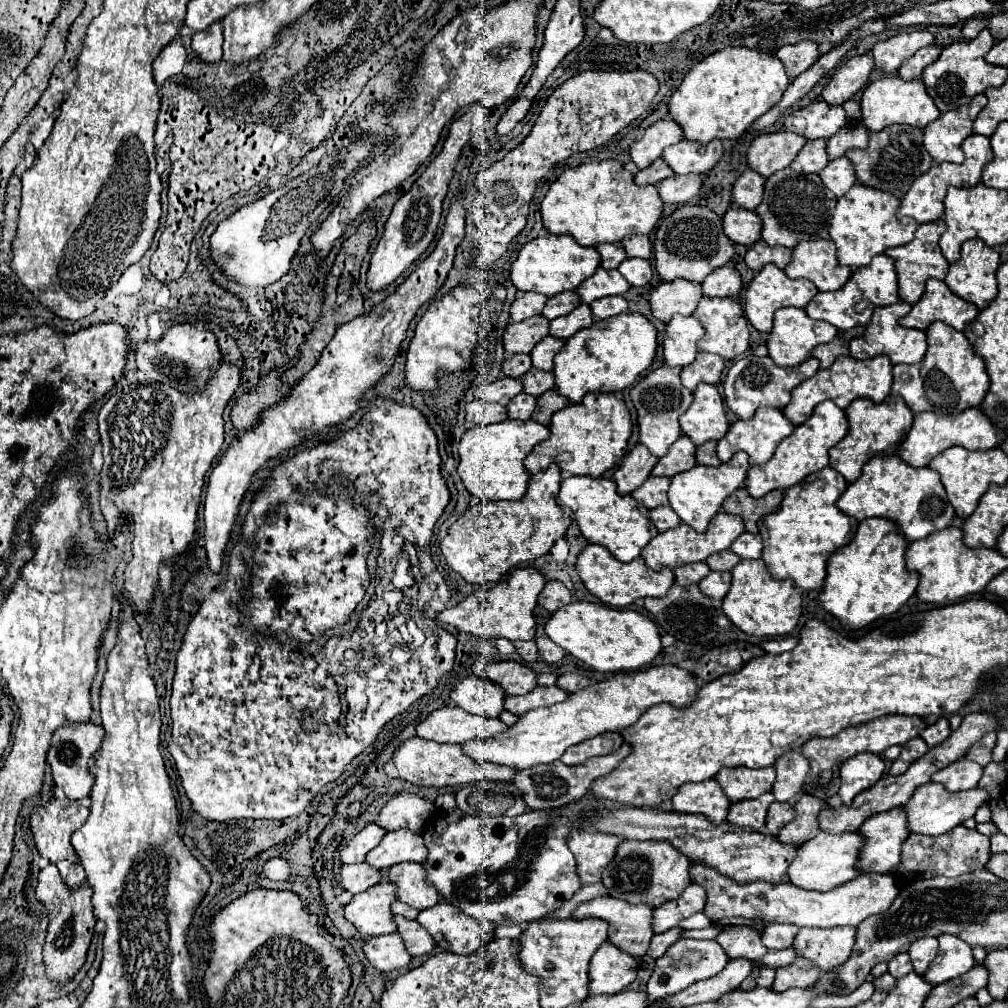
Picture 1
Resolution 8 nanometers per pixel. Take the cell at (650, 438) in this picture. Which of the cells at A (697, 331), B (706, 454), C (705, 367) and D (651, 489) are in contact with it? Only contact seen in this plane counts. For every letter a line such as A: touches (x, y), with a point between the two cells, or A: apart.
A: touches (672, 366)
B: apart
C: touches (682, 382)
D: apart

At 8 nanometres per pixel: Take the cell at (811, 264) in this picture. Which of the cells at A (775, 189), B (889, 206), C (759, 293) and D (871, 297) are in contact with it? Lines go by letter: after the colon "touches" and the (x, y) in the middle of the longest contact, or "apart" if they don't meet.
A: touches (808, 240)
B: touches (836, 256)
C: touches (801, 278)
D: touches (841, 287)

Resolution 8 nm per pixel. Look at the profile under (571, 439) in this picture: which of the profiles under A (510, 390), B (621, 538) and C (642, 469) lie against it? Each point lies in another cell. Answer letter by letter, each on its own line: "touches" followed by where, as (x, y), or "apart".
A: apart
B: touches (586, 475)
C: touches (622, 458)

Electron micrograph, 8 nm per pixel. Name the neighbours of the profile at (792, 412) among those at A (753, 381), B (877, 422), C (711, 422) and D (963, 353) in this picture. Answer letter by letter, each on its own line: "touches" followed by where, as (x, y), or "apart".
A: touches (796, 386)
B: touches (869, 399)
C: apart
D: touches (893, 378)

